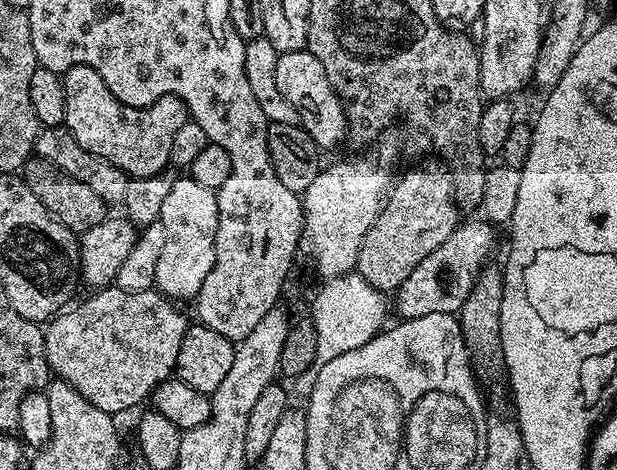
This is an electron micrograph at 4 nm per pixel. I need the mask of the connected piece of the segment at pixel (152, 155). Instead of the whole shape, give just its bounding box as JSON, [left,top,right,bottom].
[64,64,188,178]

